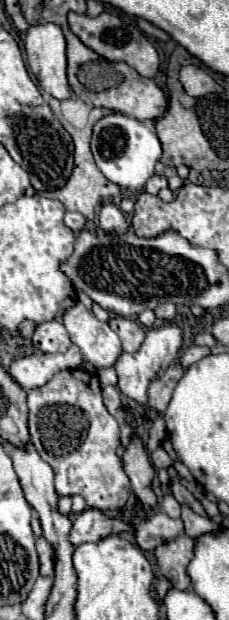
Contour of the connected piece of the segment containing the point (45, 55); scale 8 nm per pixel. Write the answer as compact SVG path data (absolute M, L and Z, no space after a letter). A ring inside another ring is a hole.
M34 25L26 33L26 59L40 87L64 101L72 91L66 79L66 41L58 25Z

